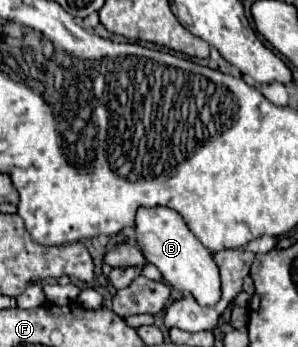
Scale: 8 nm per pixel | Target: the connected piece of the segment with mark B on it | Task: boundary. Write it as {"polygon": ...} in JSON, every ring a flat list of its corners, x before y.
{"polygon":[[140,207,136,213,136,239,148,263,156,265,164,281,178,291,188,291,200,305,216,305,220,299,220,275,210,251,188,229,182,215,170,207]]}

